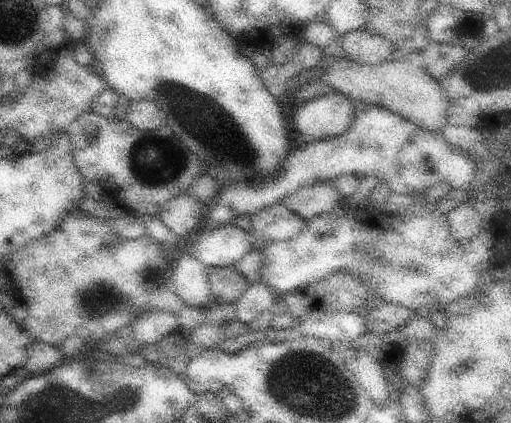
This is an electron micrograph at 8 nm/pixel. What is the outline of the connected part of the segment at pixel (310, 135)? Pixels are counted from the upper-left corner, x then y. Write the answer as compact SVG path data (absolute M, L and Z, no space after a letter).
M336 91L305 103L295 117L295 125L305 135L306 143L315 143L343 135L354 117L353 101Z

